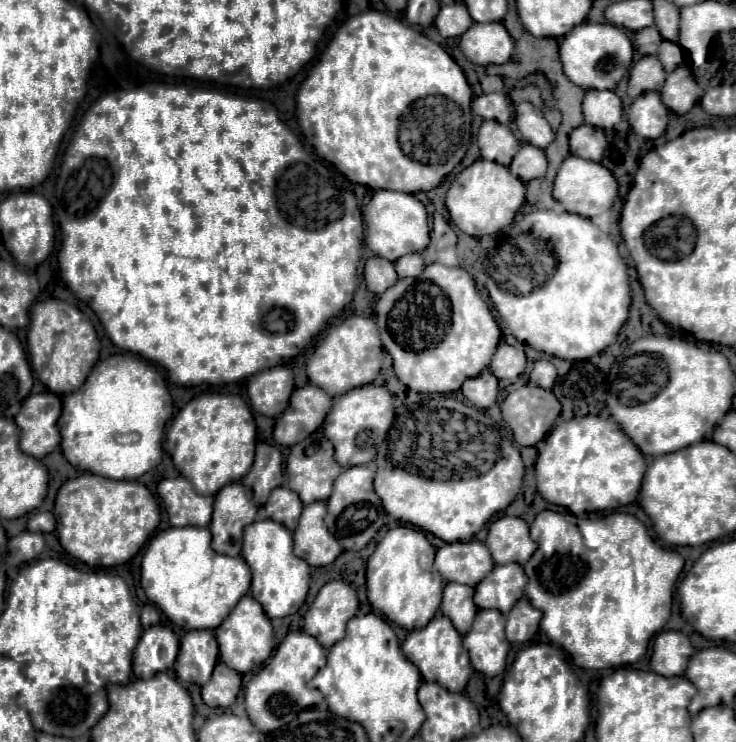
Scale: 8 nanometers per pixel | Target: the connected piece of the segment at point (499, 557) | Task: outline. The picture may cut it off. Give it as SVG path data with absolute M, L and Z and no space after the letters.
M502 516L490 524L486 546L496 564L518 562L524 566L536 550L536 544L528 534L528 524L522 518L512 516Z

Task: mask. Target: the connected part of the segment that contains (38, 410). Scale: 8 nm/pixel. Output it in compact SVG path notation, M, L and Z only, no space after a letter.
M52 392L30 394L14 418L20 428L20 450L34 458L44 458L60 444L58 432L60 396Z

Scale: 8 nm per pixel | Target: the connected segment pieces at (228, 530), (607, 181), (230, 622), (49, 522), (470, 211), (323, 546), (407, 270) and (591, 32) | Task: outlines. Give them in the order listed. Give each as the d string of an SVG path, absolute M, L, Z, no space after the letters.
M234 482L224 486L214 500L214 514L210 522L212 548L220 554L238 556L242 546L242 530L256 518L250 488Z
M568 156L560 164L556 180L554 180L554 198L566 208L566 212L574 212L574 214L592 218L596 214L606 212L612 206L616 196L618 196L618 184L612 172L604 168L602 164L584 160L580 156Z
M248 594L236 604L236 608L228 614L228 618L216 628L216 640L220 646L220 660L226 666L232 666L240 674L252 668L258 668L270 656L274 648L274 632L272 632L270 618L264 614L262 606Z
M36 512L28 520L30 532L54 532L54 528L56 528L56 518L52 512Z
M478 158L472 166L464 168L452 182L446 194L446 208L450 212L450 220L462 232L478 238L510 226L518 208L524 204L524 194L526 194L524 182L510 174L506 166Z
M324 502L306 504L294 530L294 554L306 558L310 566L328 566L342 554L342 546L324 526L324 514Z
M406 254L404 258L398 258L394 262L394 266L396 266L396 272L400 278L404 278L404 276L416 278L416 274L420 274L420 270L424 270L424 262L422 262L420 254Z
M582 22L576 30L570 30L564 38L560 38L560 62L564 66L564 74L584 90L614 90L628 72L632 56L632 42L618 26L612 24Z

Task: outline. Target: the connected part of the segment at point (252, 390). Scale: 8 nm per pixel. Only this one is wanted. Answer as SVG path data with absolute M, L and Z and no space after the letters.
M276 366L254 374L248 380L248 398L254 412L276 418L288 406L294 390L294 376L286 366Z

